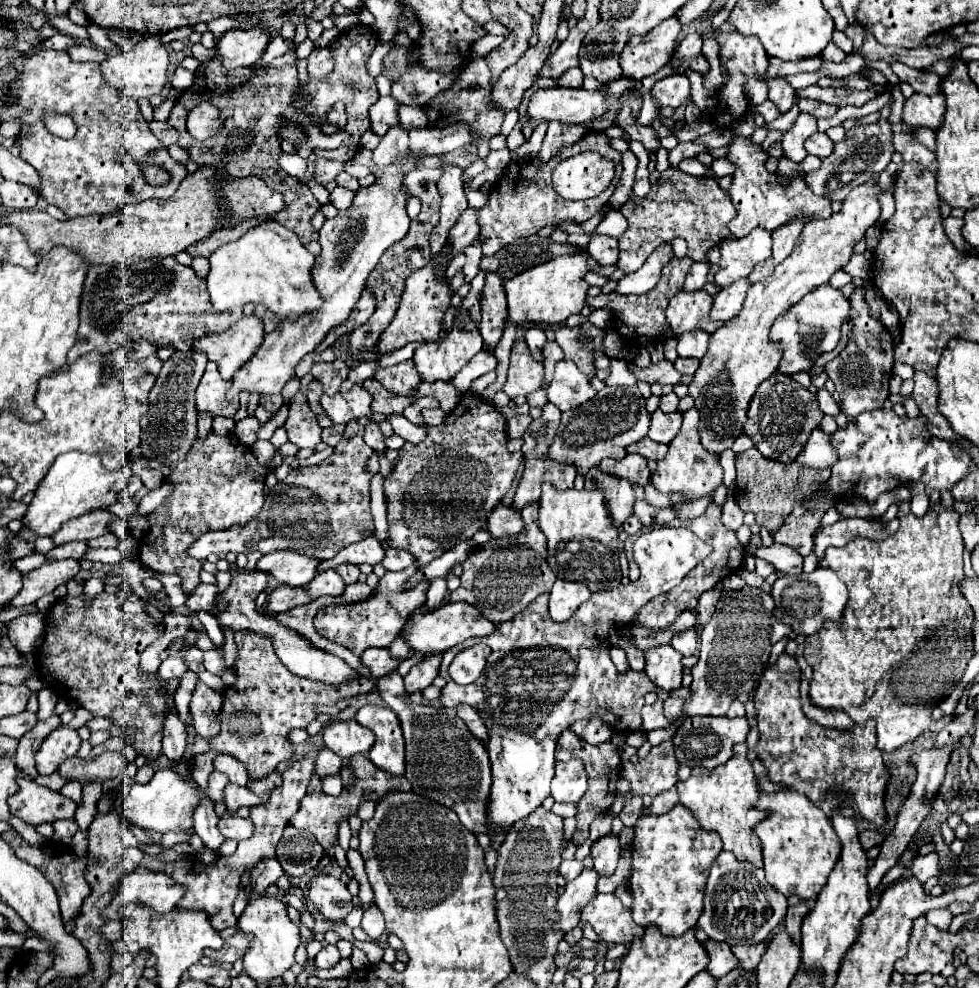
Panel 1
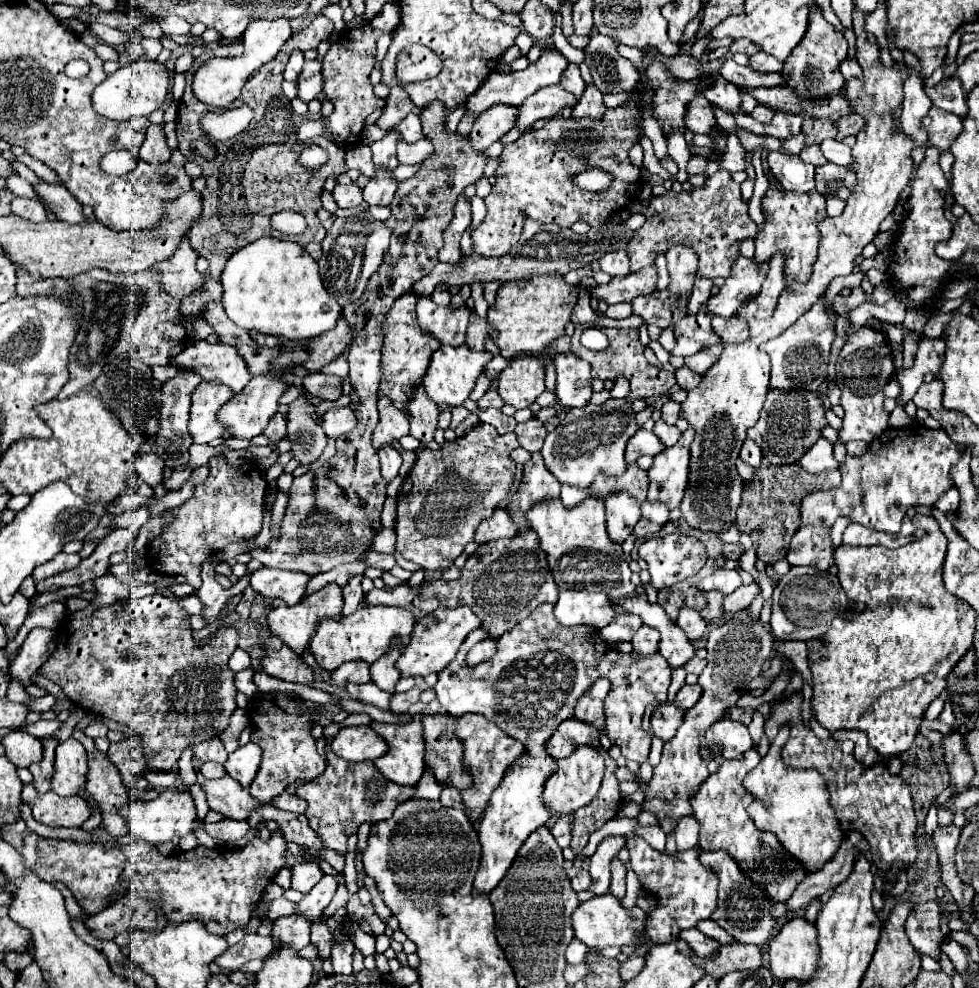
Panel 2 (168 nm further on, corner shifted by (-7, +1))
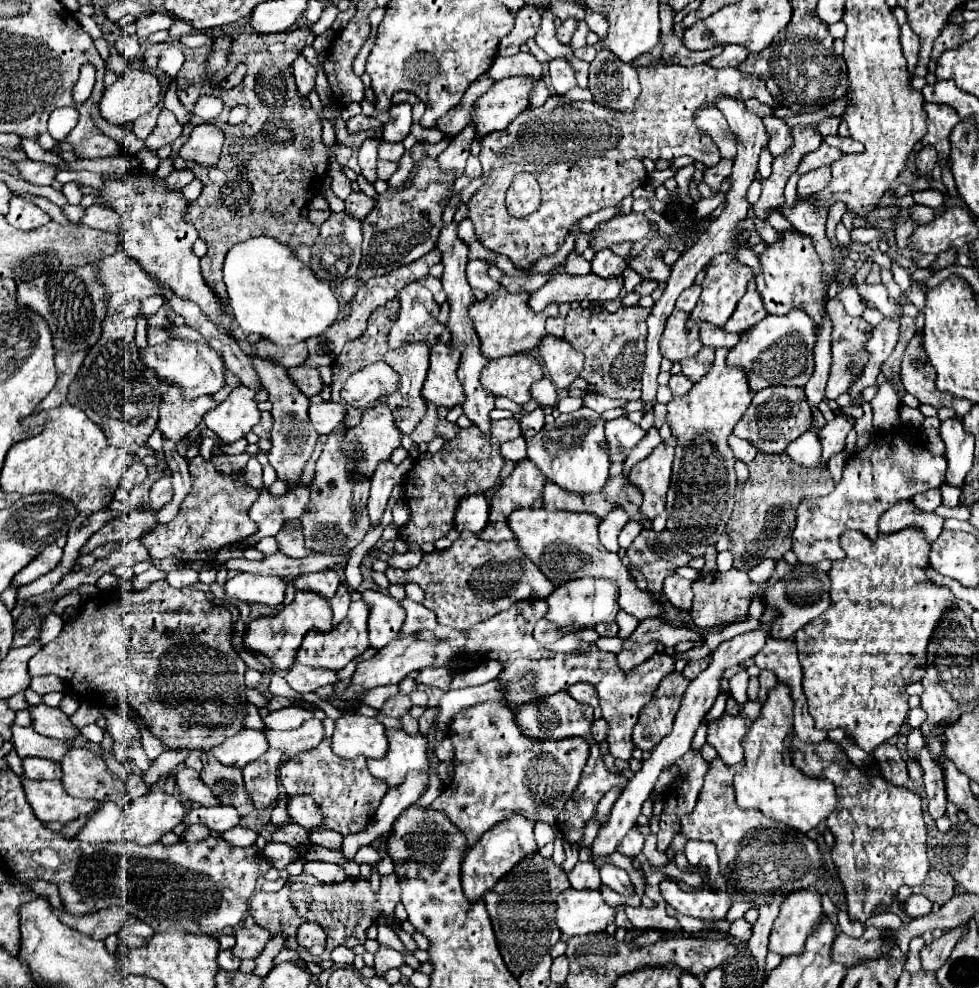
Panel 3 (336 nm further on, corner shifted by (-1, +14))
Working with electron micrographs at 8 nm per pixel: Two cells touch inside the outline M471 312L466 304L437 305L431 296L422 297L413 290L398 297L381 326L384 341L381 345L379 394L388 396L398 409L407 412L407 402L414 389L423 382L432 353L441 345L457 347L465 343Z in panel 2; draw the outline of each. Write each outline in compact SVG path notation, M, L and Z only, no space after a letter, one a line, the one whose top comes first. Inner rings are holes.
M413 290L398 297L381 326L384 341L381 345L382 376L379 394L388 396L398 409L405 412L407 412L407 402L411 400L411 393L423 382L423 376L427 372L428 363L431 362L432 353L441 347L441 343L432 336L432 333L421 330L417 324L416 306L421 297Z
M431 296L421 297L416 306L419 328L432 333L441 345L453 347L465 343L471 312L466 304L437 305Z

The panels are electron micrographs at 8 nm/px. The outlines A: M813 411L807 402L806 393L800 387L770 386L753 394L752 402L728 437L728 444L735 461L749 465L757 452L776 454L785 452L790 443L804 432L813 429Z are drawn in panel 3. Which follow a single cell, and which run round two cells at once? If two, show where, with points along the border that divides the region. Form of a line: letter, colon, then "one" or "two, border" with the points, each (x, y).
A: two, border (733, 434), (748, 441), (758, 451)

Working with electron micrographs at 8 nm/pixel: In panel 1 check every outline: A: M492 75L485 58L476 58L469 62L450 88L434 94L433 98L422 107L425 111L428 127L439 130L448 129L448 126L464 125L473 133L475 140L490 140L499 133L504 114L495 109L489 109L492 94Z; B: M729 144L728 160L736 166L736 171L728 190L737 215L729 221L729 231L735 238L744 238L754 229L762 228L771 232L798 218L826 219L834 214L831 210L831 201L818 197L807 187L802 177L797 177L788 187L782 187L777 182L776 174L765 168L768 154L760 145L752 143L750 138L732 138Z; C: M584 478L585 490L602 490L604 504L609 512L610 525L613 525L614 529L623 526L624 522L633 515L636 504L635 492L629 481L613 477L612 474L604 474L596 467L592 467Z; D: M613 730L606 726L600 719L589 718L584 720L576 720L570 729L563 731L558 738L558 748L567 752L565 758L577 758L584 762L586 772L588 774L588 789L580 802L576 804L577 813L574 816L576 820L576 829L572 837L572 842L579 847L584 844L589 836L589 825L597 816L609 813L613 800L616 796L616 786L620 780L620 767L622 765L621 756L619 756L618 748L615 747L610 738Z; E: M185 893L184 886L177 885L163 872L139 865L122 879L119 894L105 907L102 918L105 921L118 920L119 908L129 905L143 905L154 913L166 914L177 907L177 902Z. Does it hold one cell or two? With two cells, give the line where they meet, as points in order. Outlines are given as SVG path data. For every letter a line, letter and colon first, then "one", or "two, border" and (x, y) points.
A: one
B: one
C: one
D: two, border (570, 729), (590, 744), (599, 744), (602, 741), (609, 742)
E: one

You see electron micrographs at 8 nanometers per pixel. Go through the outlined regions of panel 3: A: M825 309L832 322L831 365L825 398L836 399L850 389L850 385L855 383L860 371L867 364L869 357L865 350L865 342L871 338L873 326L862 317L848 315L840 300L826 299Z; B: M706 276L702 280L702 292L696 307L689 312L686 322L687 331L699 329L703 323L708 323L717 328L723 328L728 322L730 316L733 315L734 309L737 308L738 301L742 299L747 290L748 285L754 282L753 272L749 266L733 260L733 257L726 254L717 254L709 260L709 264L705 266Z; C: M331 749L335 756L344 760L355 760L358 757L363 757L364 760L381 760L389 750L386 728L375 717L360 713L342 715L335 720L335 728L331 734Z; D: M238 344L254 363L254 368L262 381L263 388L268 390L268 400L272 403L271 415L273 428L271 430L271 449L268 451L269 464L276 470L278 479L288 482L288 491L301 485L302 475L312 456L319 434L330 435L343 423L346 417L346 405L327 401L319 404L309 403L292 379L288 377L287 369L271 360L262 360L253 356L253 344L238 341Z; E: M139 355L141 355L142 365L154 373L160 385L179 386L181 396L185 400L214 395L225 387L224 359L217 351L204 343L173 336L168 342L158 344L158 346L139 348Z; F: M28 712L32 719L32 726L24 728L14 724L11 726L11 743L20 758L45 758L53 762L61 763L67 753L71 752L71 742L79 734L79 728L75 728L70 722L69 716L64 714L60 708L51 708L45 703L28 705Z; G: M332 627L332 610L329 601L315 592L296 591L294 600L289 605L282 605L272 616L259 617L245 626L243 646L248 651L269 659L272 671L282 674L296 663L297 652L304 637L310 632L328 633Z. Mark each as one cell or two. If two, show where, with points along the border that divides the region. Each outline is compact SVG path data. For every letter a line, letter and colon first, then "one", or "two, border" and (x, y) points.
A: one
B: one
C: one
D: two, border (310, 403), (307, 407), (307, 416), (313, 429), (319, 433)
E: one
F: two, border (30, 727), (39, 733), (57, 738), (62, 742), (70, 743)
G: one

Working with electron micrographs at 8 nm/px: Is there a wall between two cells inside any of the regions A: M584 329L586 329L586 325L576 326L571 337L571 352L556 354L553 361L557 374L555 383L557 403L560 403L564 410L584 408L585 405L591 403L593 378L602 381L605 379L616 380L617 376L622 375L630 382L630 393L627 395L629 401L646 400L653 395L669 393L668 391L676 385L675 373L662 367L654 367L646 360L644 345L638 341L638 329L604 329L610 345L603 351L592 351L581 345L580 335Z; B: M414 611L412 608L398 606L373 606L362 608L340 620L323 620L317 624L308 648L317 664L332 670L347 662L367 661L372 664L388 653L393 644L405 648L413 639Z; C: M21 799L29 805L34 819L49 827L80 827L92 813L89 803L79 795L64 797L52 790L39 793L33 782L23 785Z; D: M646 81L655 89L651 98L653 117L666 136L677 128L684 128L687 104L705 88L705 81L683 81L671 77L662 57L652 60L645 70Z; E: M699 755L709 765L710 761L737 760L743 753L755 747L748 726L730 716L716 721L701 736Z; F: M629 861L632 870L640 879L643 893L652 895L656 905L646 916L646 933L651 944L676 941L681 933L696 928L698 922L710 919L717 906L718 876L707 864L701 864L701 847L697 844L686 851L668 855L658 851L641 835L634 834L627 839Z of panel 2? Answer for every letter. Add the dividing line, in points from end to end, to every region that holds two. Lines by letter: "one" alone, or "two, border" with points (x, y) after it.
A: two, border (570, 352), (587, 362), (593, 377)
B: one
C: one
D: one
E: one
F: one

